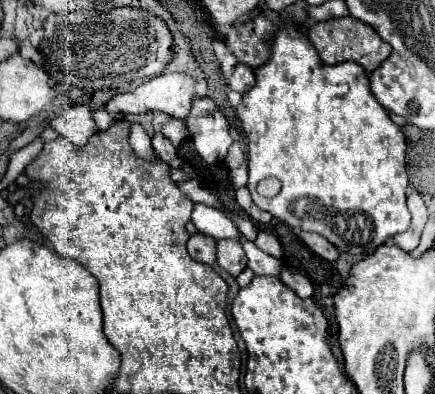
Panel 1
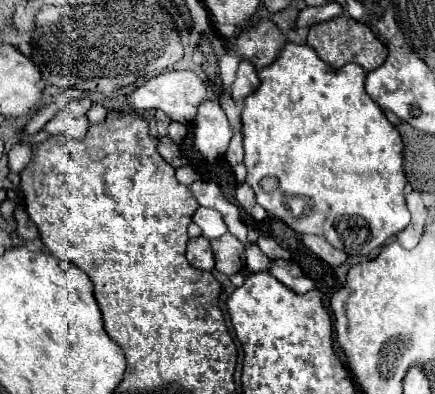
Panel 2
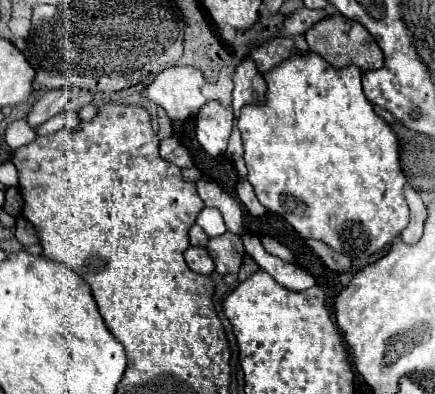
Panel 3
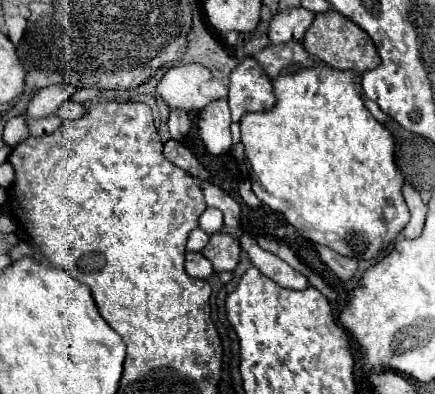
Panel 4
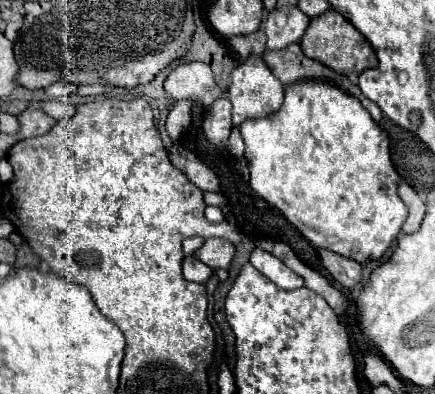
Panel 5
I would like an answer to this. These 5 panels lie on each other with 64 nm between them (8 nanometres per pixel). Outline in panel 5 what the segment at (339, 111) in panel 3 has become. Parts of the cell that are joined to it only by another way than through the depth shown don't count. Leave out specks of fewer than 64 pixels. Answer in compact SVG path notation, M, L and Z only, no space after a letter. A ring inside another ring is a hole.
M298 82L286 86L284 104L276 114L248 120L240 126L240 132L250 166L250 188L278 208L316 248L332 250L364 264L380 260L398 238L408 216L396 192L400 176L390 162L388 134L370 118L360 100L354 100L330 82Z

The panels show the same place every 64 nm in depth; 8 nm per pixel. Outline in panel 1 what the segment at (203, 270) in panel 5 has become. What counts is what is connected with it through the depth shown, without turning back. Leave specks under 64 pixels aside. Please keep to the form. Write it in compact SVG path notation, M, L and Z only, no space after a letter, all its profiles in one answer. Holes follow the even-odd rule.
M194 234L188 240L188 254L192 260L202 264L214 264L216 260L216 240L204 234Z

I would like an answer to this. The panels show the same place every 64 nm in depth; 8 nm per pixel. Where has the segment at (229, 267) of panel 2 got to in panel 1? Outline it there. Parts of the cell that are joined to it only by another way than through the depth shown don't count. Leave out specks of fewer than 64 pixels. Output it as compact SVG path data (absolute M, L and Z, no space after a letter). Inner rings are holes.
M222 238L216 242L216 262L220 268L230 272L232 276L238 276L246 268L248 260L246 260L246 254L238 240Z

